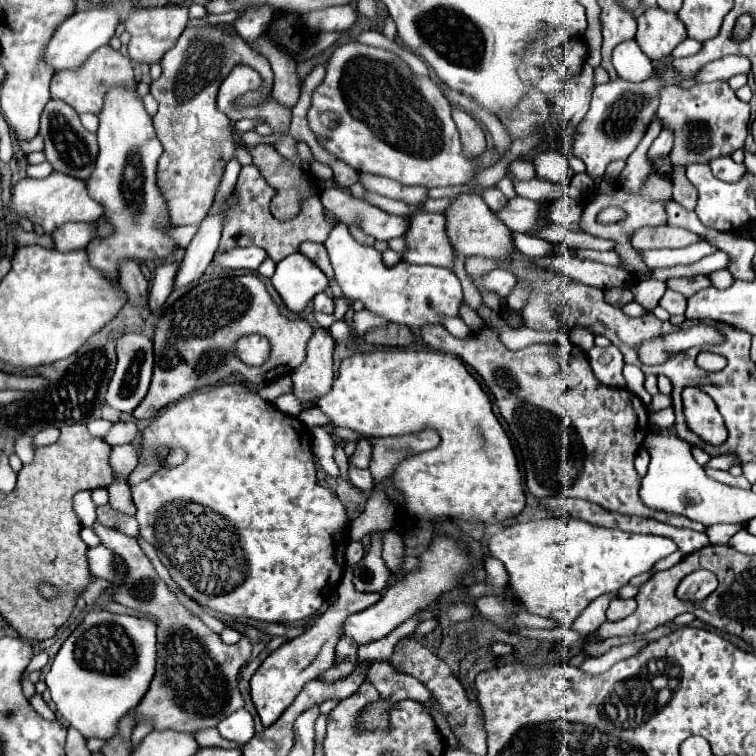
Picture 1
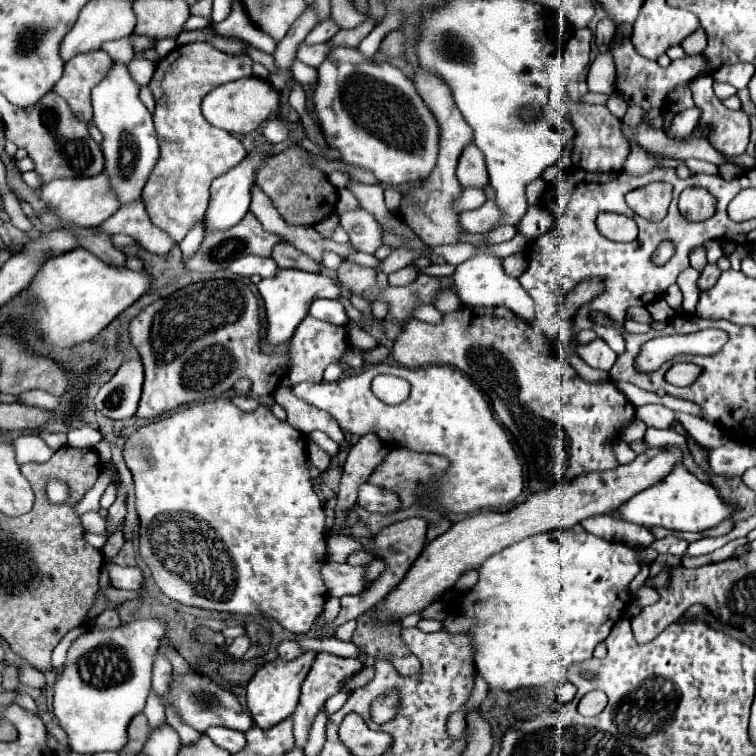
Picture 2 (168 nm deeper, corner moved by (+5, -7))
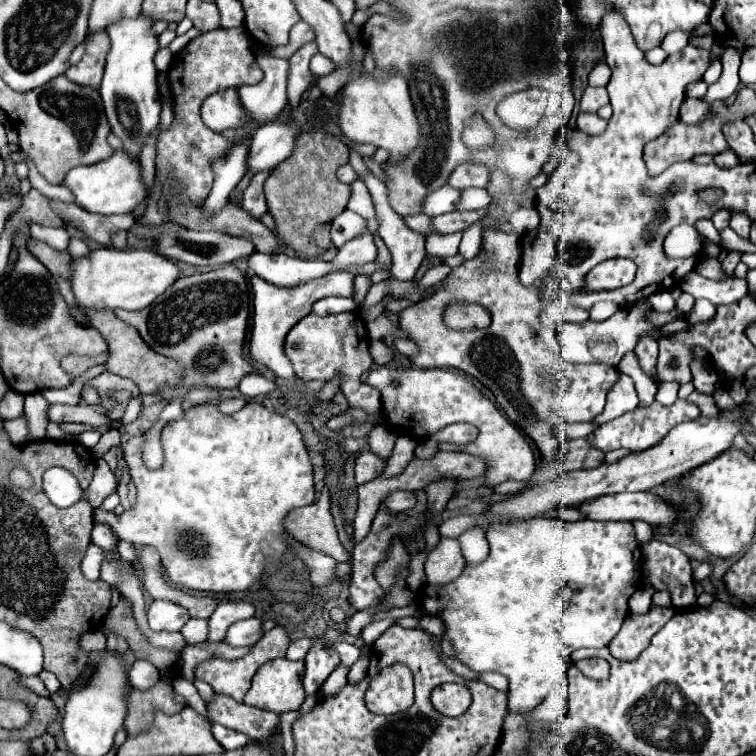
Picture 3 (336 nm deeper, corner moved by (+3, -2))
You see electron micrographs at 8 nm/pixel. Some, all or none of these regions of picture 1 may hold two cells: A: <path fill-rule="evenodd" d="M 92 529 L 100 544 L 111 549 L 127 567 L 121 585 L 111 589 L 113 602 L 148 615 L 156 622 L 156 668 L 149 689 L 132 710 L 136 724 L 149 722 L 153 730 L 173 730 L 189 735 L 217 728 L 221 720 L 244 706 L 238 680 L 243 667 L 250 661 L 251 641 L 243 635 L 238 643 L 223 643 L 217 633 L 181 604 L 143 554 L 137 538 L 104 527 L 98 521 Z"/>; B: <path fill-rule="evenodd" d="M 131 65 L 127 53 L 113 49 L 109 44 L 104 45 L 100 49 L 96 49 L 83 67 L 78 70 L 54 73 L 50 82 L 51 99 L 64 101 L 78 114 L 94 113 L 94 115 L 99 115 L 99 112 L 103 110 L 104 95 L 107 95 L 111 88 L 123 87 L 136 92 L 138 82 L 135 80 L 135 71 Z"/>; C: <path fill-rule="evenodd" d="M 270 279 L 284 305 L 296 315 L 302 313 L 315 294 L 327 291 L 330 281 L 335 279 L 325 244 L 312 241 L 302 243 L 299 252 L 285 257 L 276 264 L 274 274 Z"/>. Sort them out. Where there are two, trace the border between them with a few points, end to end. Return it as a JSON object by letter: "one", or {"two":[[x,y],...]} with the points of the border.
{"A":"one","B":"one","C":{"two":[[299,252],[302,252],[329,281]]}}

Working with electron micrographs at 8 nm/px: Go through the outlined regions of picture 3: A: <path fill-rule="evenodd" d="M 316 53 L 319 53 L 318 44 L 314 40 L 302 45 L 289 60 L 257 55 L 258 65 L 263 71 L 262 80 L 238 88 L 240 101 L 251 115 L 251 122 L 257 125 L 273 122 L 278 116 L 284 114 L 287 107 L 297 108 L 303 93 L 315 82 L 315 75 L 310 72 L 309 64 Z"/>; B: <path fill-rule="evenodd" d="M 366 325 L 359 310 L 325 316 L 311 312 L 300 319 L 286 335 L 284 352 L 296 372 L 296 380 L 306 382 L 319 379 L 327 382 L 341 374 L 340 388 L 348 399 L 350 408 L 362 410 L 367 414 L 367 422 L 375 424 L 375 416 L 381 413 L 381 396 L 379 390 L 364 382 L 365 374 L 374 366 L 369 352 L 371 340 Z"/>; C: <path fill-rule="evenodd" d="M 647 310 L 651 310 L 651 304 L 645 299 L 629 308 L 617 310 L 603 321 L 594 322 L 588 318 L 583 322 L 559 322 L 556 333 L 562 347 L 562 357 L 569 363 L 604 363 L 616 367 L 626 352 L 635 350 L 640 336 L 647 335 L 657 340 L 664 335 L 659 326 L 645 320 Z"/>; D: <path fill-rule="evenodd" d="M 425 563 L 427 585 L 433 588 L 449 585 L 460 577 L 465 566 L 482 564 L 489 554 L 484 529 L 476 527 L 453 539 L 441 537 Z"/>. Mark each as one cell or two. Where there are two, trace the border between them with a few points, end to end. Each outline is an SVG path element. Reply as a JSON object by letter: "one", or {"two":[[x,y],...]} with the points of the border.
{"A":{"two":[[289,60],[286,85],[288,106]]},"B":"one","C":"one","D":{"two":[[457,538],[461,552],[465,565]]}}

